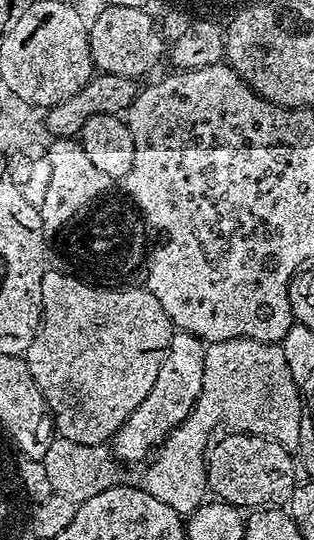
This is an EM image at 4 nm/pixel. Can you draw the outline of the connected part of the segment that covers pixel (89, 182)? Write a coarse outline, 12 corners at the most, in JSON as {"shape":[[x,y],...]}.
{"shape":[[54,138],[40,201],[57,232],[112,186],[81,141]]}

